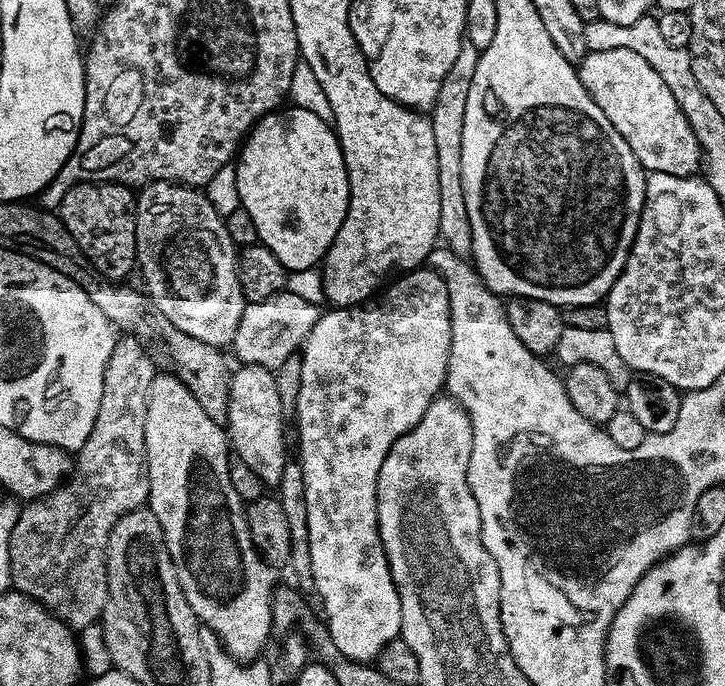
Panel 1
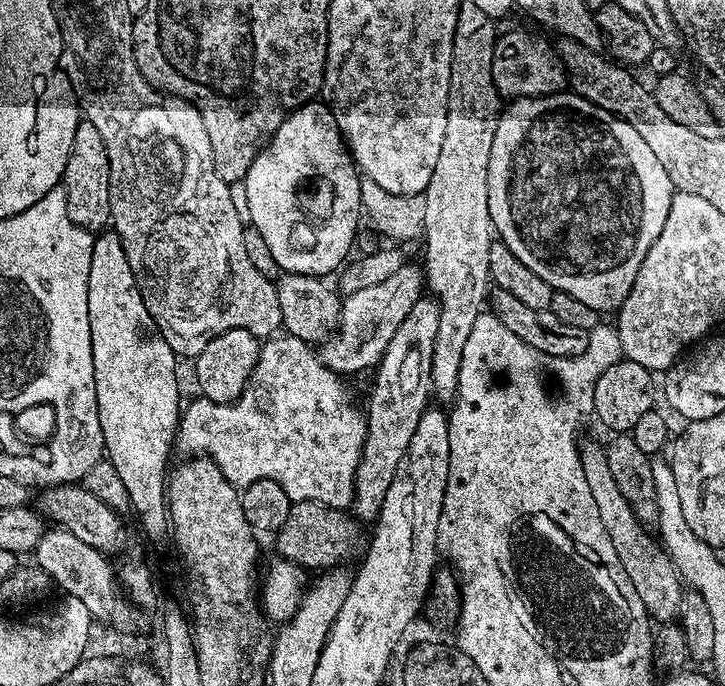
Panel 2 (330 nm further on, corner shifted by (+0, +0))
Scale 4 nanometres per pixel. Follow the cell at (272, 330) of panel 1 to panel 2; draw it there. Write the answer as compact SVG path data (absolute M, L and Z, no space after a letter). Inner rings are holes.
M412 262L405 263L393 276L386 278L386 282L378 282L378 286L366 286L366 290L358 290L358 294L343 297L339 327L318 348L320 361L326 367L337 374L375 369L386 346L390 346L390 338L394 338L394 330L402 326L402 318L410 314L414 302L422 299L426 280L421 269L417 265L416 268Z

